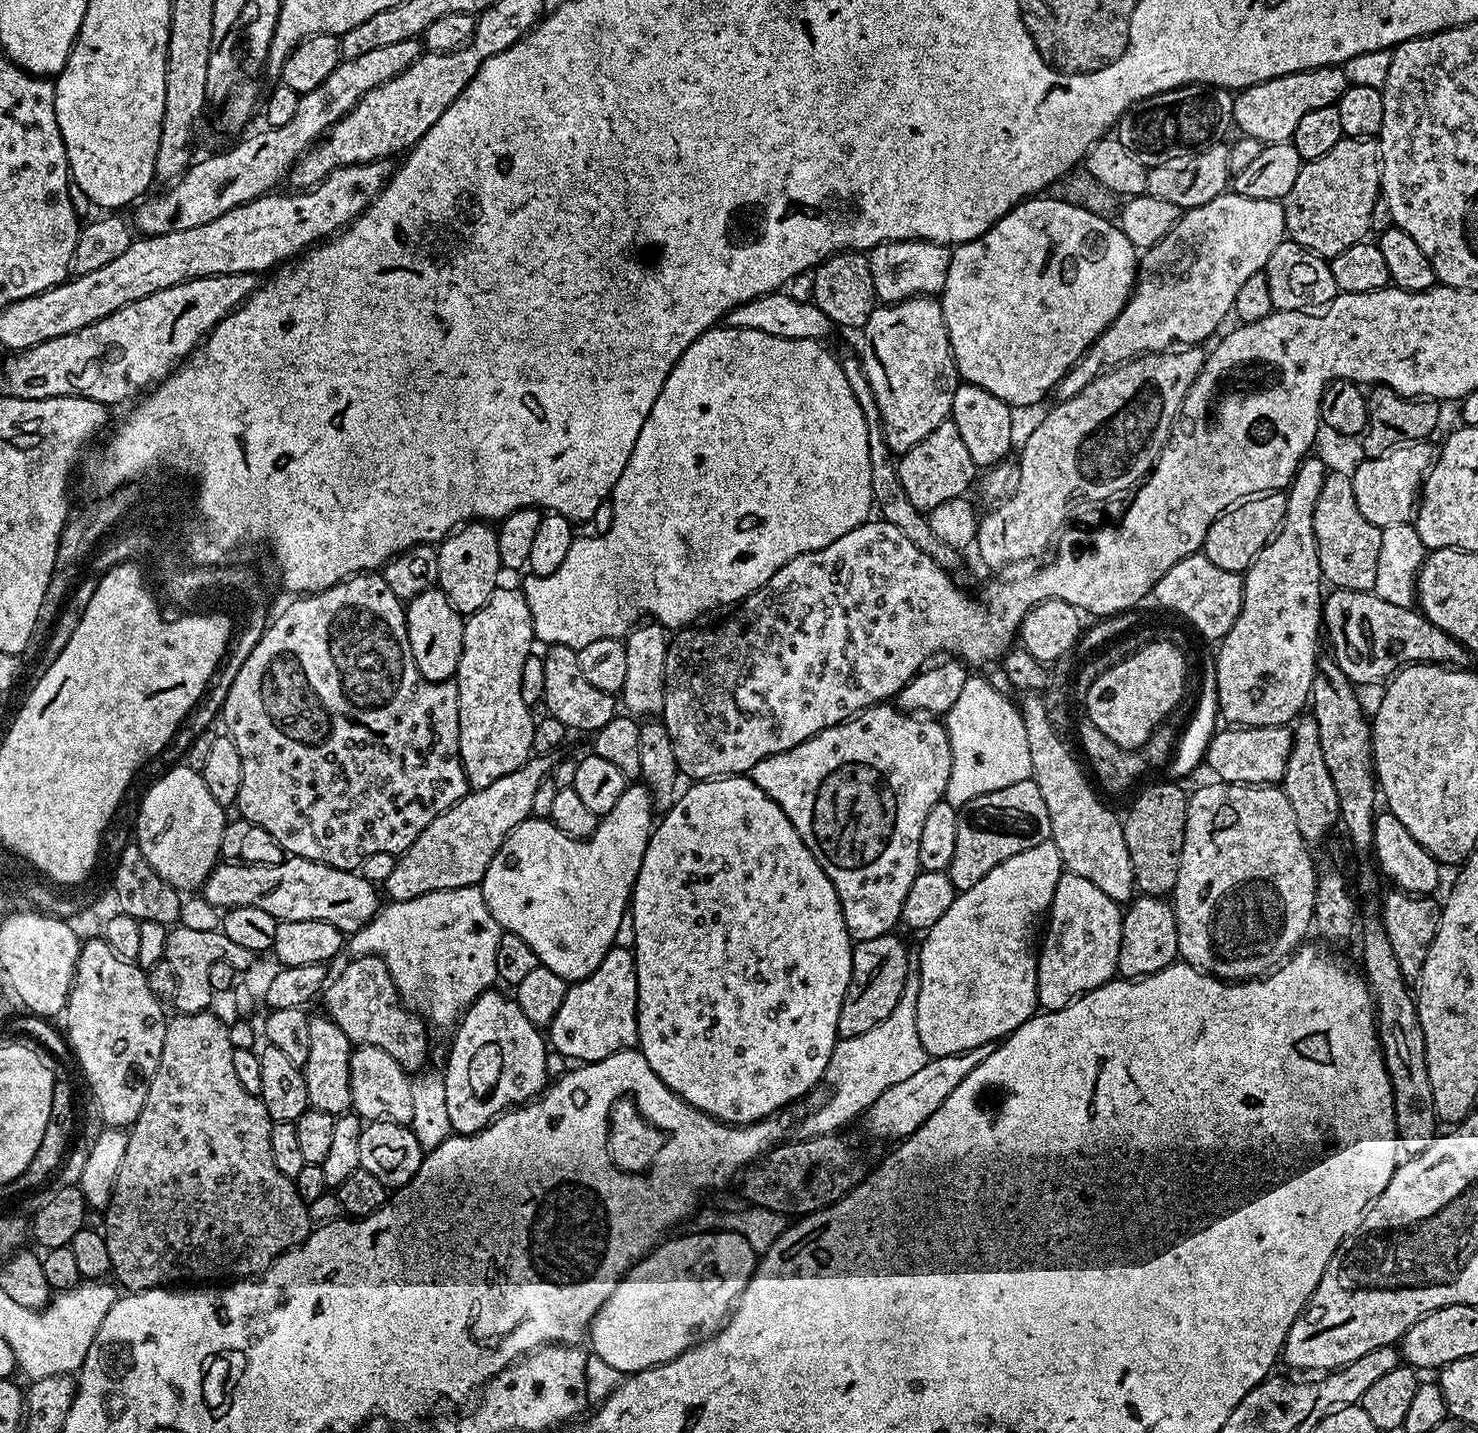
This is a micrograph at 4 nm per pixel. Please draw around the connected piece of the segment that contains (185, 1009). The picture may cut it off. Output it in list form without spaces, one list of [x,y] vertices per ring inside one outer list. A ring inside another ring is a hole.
[[[186,924],[173,927],[167,936],[166,946],[164,947],[164,959],[174,971],[175,994],[172,999],[172,1006],[177,1013],[198,1013],[207,1011],[211,1007],[211,1000],[214,993],[210,986],[210,968],[220,961],[226,961],[237,972],[249,969],[256,961],[255,953],[246,950],[236,942],[227,938],[223,931],[192,930]]]

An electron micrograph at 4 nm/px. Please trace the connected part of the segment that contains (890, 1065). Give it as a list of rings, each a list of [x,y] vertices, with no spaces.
[[[909,970],[906,974],[906,986],[902,990],[902,998],[898,998],[898,1006],[890,1010],[887,1018],[882,1018],[874,1030],[866,1030],[866,1034],[858,1034],[854,1038],[837,1039],[834,1050],[830,1054],[830,1062],[824,1071],[823,1083],[832,1087],[832,1093],[825,1104],[820,1104],[796,1128],[796,1136],[802,1140],[830,1136],[841,1131],[843,1124],[852,1119],[863,1117],[870,1106],[878,1098],[878,1094],[886,1094],[890,1086],[911,1078],[929,1060],[928,1051],[918,1038],[916,1025],[916,1003],[918,1002],[919,971]]]

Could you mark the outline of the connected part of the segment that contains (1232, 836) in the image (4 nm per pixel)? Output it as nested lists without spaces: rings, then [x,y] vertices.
[[[1211,782],[1205,788],[1187,797],[1185,840],[1182,842],[1180,865],[1178,866],[1176,887],[1170,893],[1172,913],[1176,915],[1176,930],[1178,936],[1178,956],[1183,963],[1191,968],[1215,976],[1225,982],[1243,982],[1259,980],[1275,972],[1292,953],[1305,943],[1304,936],[1313,927],[1314,906],[1316,905],[1316,877],[1318,868],[1312,865],[1312,856],[1306,847],[1302,834],[1298,830],[1298,822],[1294,822],[1294,810],[1290,810],[1290,802],[1286,798],[1283,787],[1257,786],[1254,784],[1226,784]]]

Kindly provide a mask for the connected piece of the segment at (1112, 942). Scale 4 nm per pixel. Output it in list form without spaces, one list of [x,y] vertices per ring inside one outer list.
[[[1070,871],[1058,878],[1046,916],[1048,929],[1040,948],[1038,944],[1036,958],[1036,998],[1043,1011],[1053,1012],[1090,990],[1101,988],[1117,975],[1124,917],[1121,905],[1102,894],[1094,883]]]

